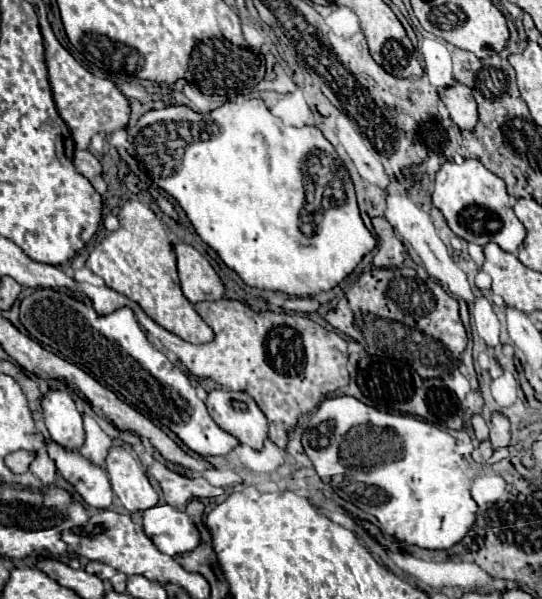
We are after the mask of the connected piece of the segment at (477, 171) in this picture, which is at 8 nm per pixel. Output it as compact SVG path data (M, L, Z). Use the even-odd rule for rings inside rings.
M466 159L462 165L446 161L436 173L432 203L440 209L448 227L470 243L484 247L488 241L494 241L502 251L516 253L518 245L526 237L526 227L514 215L504 181L488 171L478 159Z

